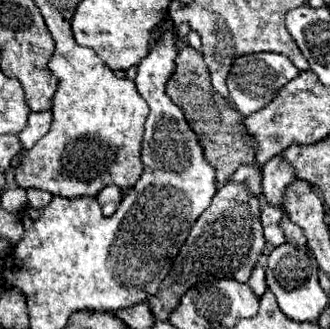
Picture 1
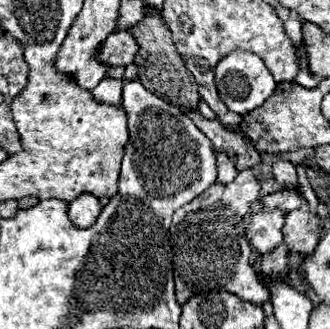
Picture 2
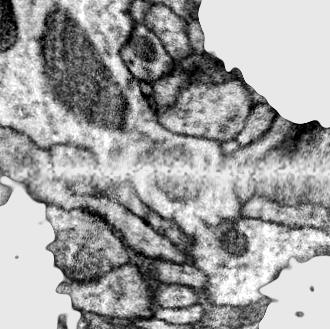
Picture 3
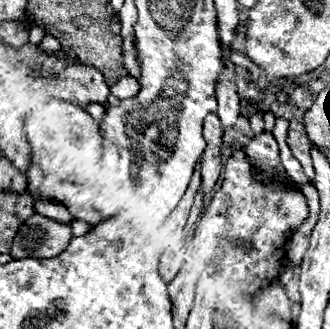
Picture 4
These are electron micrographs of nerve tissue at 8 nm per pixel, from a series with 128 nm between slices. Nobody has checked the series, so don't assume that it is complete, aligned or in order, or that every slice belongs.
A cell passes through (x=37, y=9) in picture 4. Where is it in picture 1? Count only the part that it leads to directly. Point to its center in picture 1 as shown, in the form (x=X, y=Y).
(x=218, y=125)

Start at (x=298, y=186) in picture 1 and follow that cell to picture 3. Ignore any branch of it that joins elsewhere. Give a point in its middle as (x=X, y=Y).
(x=186, y=274)

